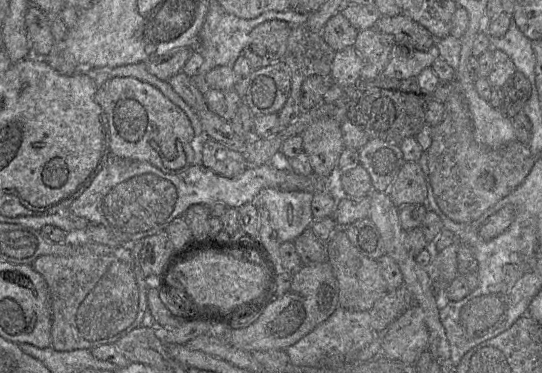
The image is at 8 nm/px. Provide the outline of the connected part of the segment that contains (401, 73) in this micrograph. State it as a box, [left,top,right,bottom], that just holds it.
[381,45,439,78]

